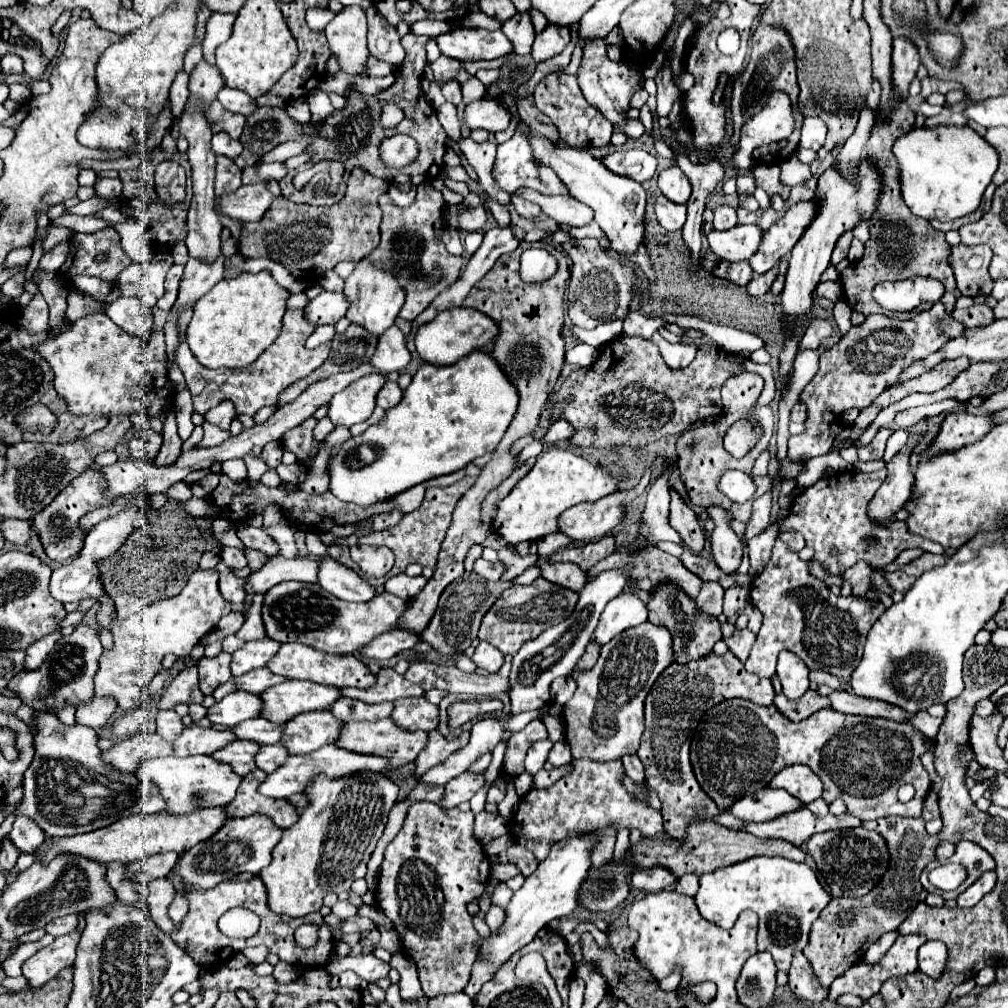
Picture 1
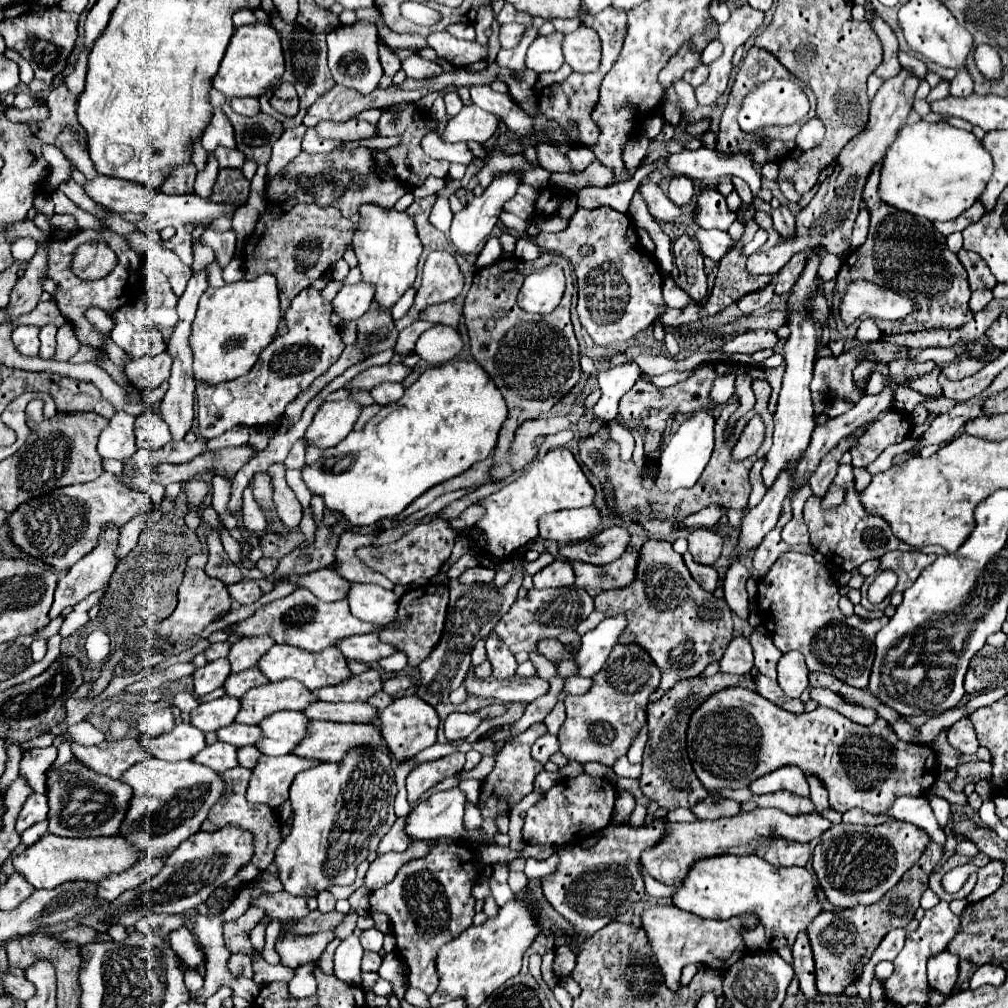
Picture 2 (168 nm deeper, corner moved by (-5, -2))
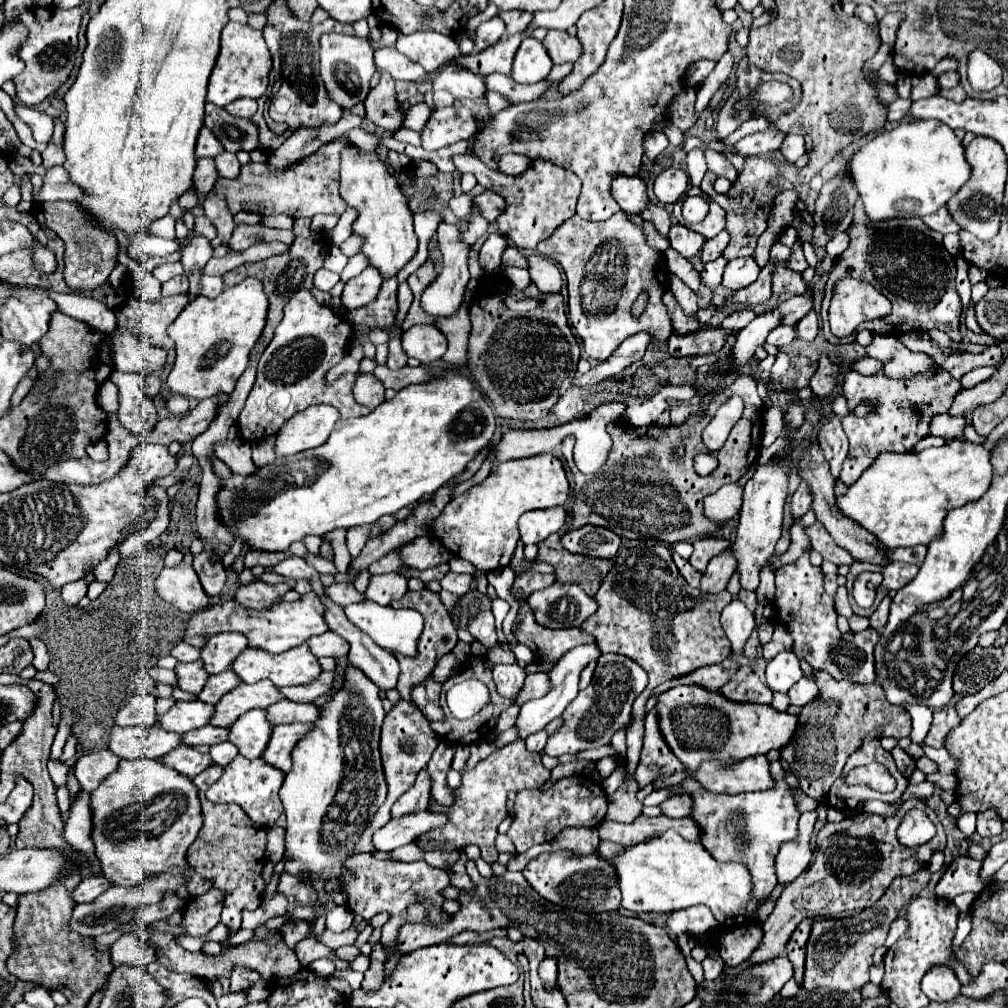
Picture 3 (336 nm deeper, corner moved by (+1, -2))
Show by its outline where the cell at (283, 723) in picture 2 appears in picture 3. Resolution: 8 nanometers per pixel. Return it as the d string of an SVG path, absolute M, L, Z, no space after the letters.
M252 709L252 713L244 713L244 717L240 717L240 721L230 727L230 741L238 747L244 757L258 759L268 747L272 729L274 725L268 721L266 711Z

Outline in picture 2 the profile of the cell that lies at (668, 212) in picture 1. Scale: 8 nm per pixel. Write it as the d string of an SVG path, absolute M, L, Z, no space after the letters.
M642 181L638 191L642 193L642 197L644 197L646 205L648 205L648 213L654 219L658 219L658 221L672 221L672 219L676 219L682 213L680 207L674 205L656 183Z

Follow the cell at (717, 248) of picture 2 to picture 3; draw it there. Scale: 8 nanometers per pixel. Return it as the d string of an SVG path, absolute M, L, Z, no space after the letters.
M672 225L670 233L668 233L670 245L686 259L694 259L702 253L702 247L706 243L706 237L700 237L700 233L684 227L684 225Z

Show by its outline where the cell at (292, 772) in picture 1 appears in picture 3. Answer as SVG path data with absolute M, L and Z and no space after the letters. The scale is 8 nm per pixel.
M238 755L232 761L232 765L226 767L224 777L208 789L206 797L212 803L236 803L248 813L248 817L254 823L268 827L282 815L282 801L278 797L278 789L280 789L282 781L284 781L284 771L280 771L278 767L266 763L264 759L250 761L242 755Z

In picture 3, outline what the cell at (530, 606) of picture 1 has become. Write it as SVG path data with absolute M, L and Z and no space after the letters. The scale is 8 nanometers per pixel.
M556 581L548 589L534 591L528 599L534 611L536 623L548 629L570 629L580 627L598 607L580 585L568 585Z

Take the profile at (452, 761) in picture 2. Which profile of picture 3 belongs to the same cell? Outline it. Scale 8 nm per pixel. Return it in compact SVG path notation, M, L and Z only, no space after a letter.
M422 769L418 773L416 785L412 785L412 789L408 789L408 793L404 793L392 807L392 817L402 817L404 813L412 813L412 809L426 809L430 805L430 789L432 789L432 781L428 777L428 771Z

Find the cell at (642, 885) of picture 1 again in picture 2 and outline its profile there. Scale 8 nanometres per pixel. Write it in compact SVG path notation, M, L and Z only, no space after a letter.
M756 809L752 813L738 813L734 817L726 817L726 819L714 819L714 821L692 821L692 823L666 823L666 833L662 835L662 839L658 841L658 845L642 851L642 863L646 867L646 871L658 879L664 885L678 885L690 865L696 859L702 857L716 857L716 855L726 855L726 853L734 853L734 855L752 855L754 849L758 845L762 845L762 839L768 839L766 835L770 835L772 831L778 833L784 839L790 841L802 841L802 843L810 843L814 839L818 839L832 823L828 819L824 819L818 813L810 813L810 815L788 815L780 809Z

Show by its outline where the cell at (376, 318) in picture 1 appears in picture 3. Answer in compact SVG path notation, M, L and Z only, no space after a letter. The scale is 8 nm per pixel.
M344 149L342 169L340 169L340 195L342 199L358 211L352 225L352 233L364 239L360 253L368 257L370 267L378 269L382 279L388 281L404 269L418 251L418 237L412 227L412 211L388 167L380 161L378 153L360 155L358 149Z

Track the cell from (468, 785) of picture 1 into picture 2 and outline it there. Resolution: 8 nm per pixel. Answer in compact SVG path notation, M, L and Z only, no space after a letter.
M458 787L430 795L412 809L406 819L404 833L410 839L448 837L456 845L468 845L468 849L476 849L476 843L464 831L464 801L466 795Z

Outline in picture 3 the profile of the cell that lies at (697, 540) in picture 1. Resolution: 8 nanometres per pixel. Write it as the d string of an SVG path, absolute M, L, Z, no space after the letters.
M700 537L692 545L694 545L694 553L692 553L692 557L688 561L698 571L704 571L706 565L708 565L708 561L712 557L716 557L722 549L726 549L730 545L730 541L728 539L720 539L720 537Z

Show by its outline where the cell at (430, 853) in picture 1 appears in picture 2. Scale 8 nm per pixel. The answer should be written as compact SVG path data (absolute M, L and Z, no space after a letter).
M438 839L436 845L432 847L432 851L422 857L422 859L414 859L410 863L406 863L404 867L400 867L400 871L396 873L394 881L372 891L370 893L370 911L374 913L384 913L388 915L390 923L392 923L392 935L396 939L396 953L402 959L402 963L406 965L406 983L408 987L416 987L420 991L424 991L428 997L436 991L438 985L438 975L436 975L436 951L452 941L454 937L458 937L458 933L462 933L462 929L472 925L472 917L474 917L474 897L470 893L472 885L478 879L478 871L476 871L476 853L456 845L450 839Z

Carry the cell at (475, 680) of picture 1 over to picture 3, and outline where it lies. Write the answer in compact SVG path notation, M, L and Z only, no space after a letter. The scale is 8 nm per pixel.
M532 673L526 675L526 681L518 693L518 705L524 705L530 699L540 699L548 693L548 677L546 673Z

